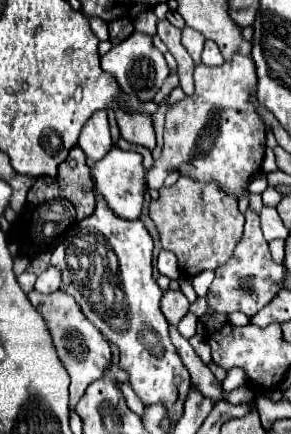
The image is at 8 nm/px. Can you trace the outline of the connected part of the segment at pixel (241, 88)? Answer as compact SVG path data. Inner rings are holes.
M233 56L233 62L225 62L223 66L195 66L195 92L185 96L183 100L169 106L165 116L165 144L161 150L161 158L155 160L151 170L147 172L149 188L161 188L169 170L181 170L181 160L191 160L191 178L197 182L215 182L225 194L241 198L247 182L261 170L265 156L265 120L257 112L257 106L249 100L257 90L257 74L251 58Z

